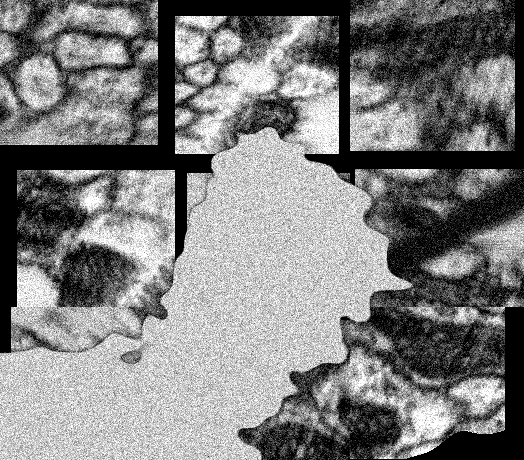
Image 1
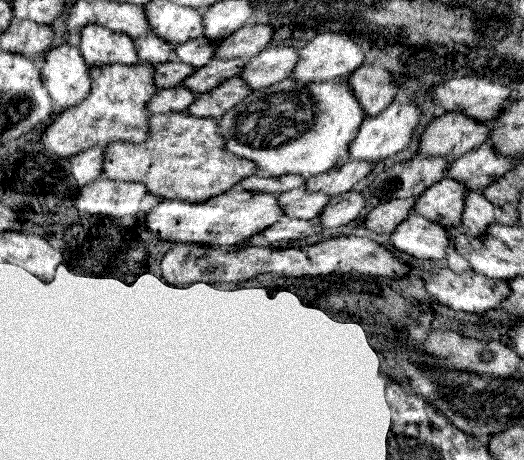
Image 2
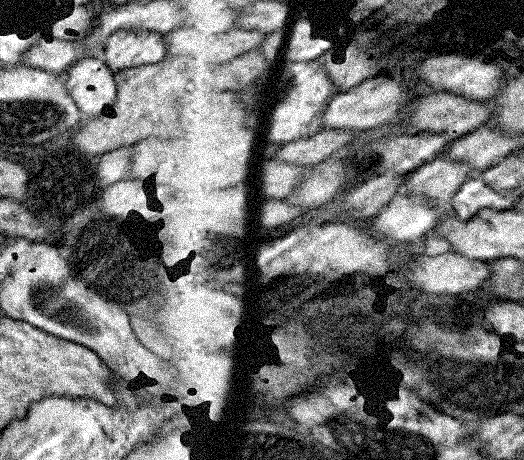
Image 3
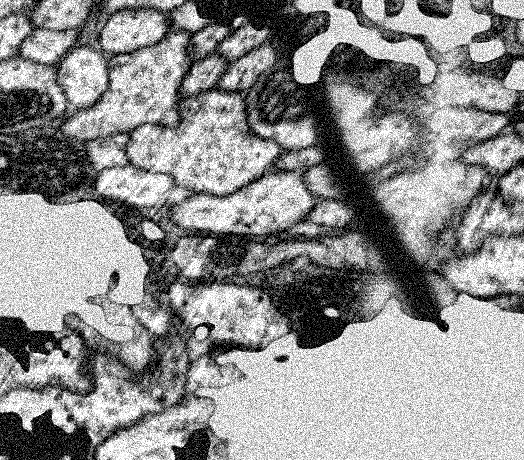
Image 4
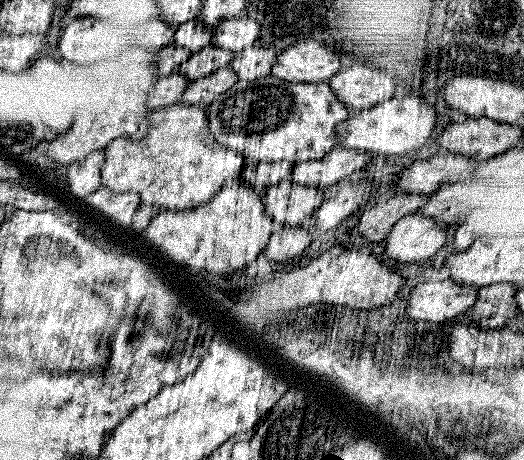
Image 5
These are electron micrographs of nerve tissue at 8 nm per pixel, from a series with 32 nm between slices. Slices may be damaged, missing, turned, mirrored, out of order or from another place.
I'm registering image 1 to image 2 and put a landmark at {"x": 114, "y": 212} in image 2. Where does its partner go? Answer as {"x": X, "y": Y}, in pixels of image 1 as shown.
{"x": 126, "y": 252}

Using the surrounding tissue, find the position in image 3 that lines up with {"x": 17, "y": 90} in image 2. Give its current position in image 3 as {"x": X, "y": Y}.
{"x": 40, "y": 100}

